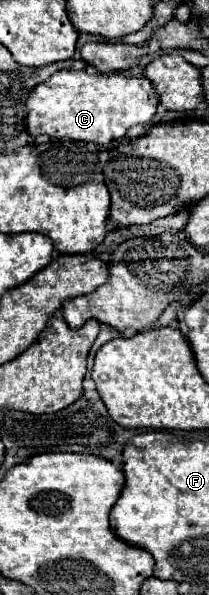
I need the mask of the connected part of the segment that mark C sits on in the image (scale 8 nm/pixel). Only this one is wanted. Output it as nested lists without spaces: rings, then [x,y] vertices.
[[[60,70],[52,74],[46,82],[38,84],[32,94],[26,100],[26,126],[32,136],[52,136],[52,138],[72,138],[82,142],[94,142],[94,144],[108,144],[112,140],[120,140],[126,130],[134,124],[146,124],[156,114],[158,108],[158,96],[150,84],[148,78],[138,76],[130,78],[124,74],[100,74],[100,72],[88,72],[88,70]]]

